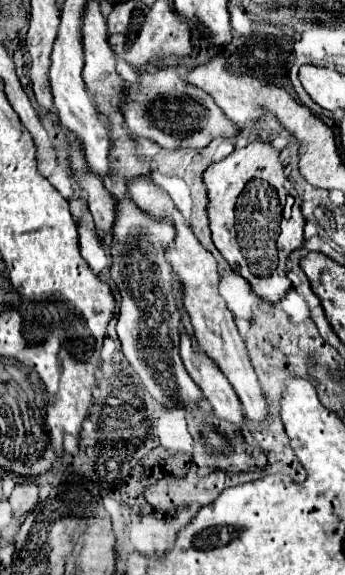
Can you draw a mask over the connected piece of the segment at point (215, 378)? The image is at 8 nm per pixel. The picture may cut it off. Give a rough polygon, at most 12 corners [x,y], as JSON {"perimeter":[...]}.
{"perimeter":[[182,329],[180,357],[220,419],[240,423],[242,403]]}

